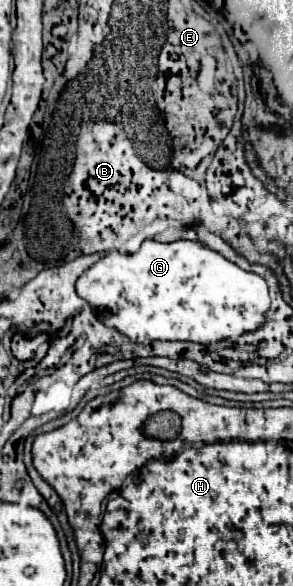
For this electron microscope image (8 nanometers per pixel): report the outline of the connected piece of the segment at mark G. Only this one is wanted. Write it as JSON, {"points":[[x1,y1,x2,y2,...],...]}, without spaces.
{"points":[[145,240,141,248,131,256,115,250,107,252,105,258,101,258,77,280,77,294,91,304,91,308,99,314,105,326,113,326,133,342,191,340,201,344,213,344,223,338,237,338,245,332,257,330,257,326,263,324,263,314,269,310,271,304,267,282,261,276,243,272,221,254,209,250,199,242,187,240,173,244]]}

